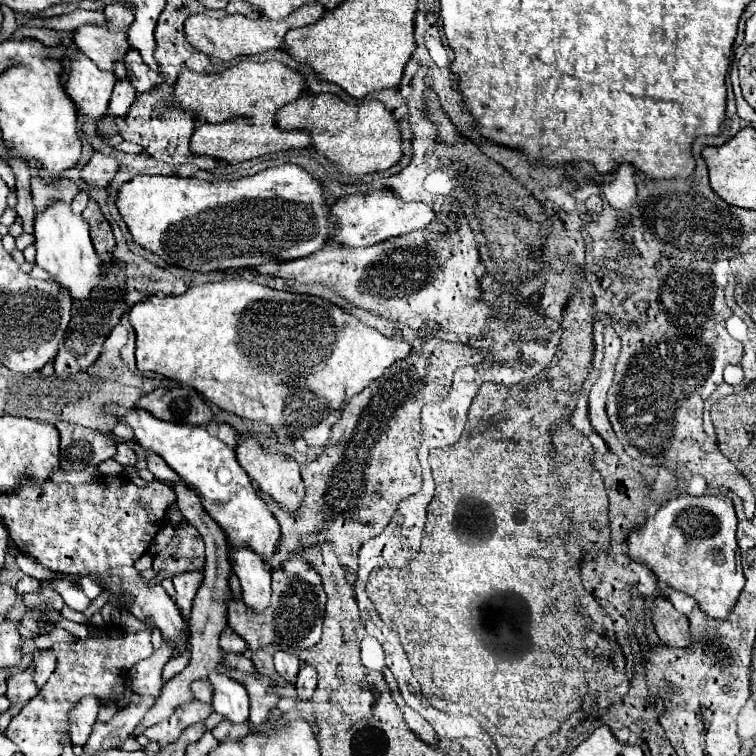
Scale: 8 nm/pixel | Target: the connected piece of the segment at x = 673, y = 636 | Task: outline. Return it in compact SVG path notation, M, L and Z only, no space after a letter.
M656 603L652 609L652 623L658 637L670 647L688 647L692 643L688 617L678 613L670 603Z

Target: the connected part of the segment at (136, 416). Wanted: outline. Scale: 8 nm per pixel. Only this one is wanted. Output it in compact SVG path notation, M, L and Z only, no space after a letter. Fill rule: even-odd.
M106 403L104 413L116 415L120 423L128 425L134 431L136 443L140 443L148 451L158 453L172 469L176 469L184 483L198 493L206 513L222 527L232 549L248 547L262 559L272 557L280 537L280 525L270 515L266 503L258 497L258 491L248 481L248 475L244 475L244 469L236 461L234 449L224 445L218 437L210 435L200 425L168 423L156 419L144 409L128 409L118 403Z

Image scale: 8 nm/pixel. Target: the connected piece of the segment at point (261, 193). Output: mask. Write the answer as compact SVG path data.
M280 165L280 167L270 167L266 171L260 171L252 177L242 177L236 181L200 181L200 179L186 179L186 177L176 177L176 175L138 175L134 179L130 179L128 183L124 183L116 195L116 209L120 213L120 217L124 219L132 239L142 245L144 249L156 253L158 257L162 257L168 265L174 267L182 267L182 269L190 269L190 271L228 271L228 269L244 269L244 267L258 267L262 263L268 261L292 261L304 255L312 255L316 253L320 247L326 245L326 235L328 231L334 227L332 217L330 217L330 207L326 205L326 195L324 195L324 187L302 167L298 165Z

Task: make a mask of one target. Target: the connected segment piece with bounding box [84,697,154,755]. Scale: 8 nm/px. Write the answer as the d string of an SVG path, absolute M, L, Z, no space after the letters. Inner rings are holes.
M144 697L140 705L126 705L124 709L120 709L112 717L112 721L96 723L88 743L84 745L84 751L88 755L96 755L100 749L120 749L122 741L130 737L132 729L140 723L140 719L152 705L154 705L154 699Z

